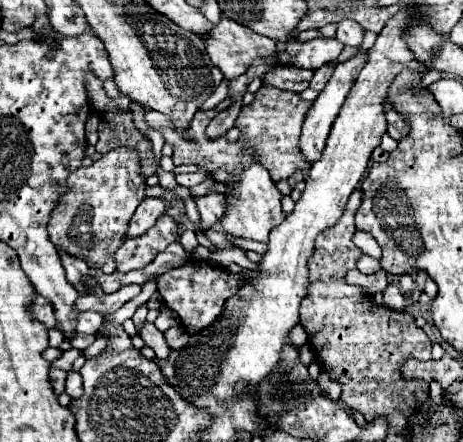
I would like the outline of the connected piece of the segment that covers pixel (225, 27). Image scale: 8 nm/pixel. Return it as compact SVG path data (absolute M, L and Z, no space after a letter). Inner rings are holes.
M222 17L212 29L208 35L202 37L204 39L204 45L206 45L206 51L212 59L212 63L222 71L222 75L226 79L236 79L240 77L242 73L246 73L248 65L256 59L256 57L274 57L276 55L276 41L268 39L268 37L262 37L258 33L254 33L252 29L228 19L228 17Z

